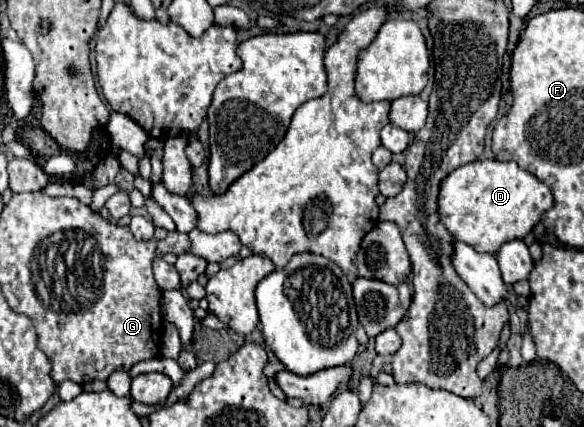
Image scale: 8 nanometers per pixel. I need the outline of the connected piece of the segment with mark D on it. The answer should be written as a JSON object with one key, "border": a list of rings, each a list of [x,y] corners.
{"border":[[[477,159],[455,169],[439,191],[441,223],[457,241],[471,245],[479,253],[495,255],[499,247],[513,239],[523,239],[541,217],[553,207],[551,189],[515,161]]]}

